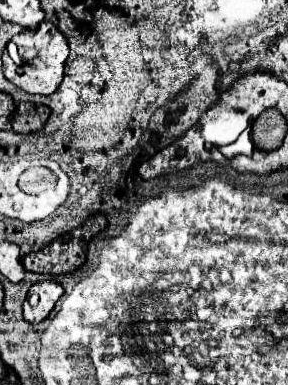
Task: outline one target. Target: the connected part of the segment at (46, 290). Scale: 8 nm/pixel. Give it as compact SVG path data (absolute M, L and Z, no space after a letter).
M36 282L24 302L24 320L30 324L42 322L62 294L64 288L58 282Z

